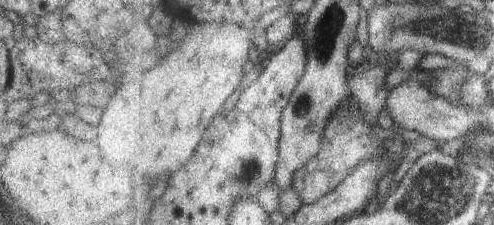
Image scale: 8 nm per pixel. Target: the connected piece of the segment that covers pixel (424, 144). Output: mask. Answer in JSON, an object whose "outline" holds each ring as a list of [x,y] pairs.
{"outline":[[[409,126],[408,133],[404,133],[405,142],[408,143],[408,150],[404,156],[401,164],[393,170],[393,182],[401,182],[410,169],[416,165],[416,161],[420,157],[424,157],[427,153],[439,150],[442,142],[435,140],[434,138],[428,137],[420,132],[416,132]]]}

